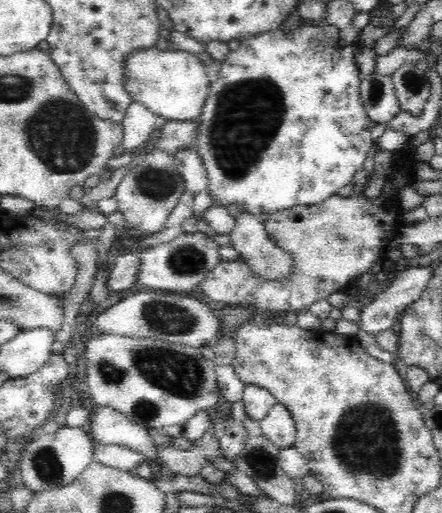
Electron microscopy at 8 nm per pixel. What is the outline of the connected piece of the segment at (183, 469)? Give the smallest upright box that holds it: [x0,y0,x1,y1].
[157,407,229,477]

